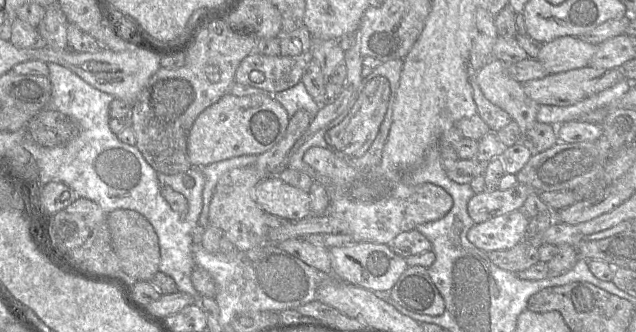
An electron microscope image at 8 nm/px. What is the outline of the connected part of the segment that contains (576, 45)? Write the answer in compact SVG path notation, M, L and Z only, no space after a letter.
M562 36L544 43L536 58L549 74L583 68L589 65L597 45L581 37Z

